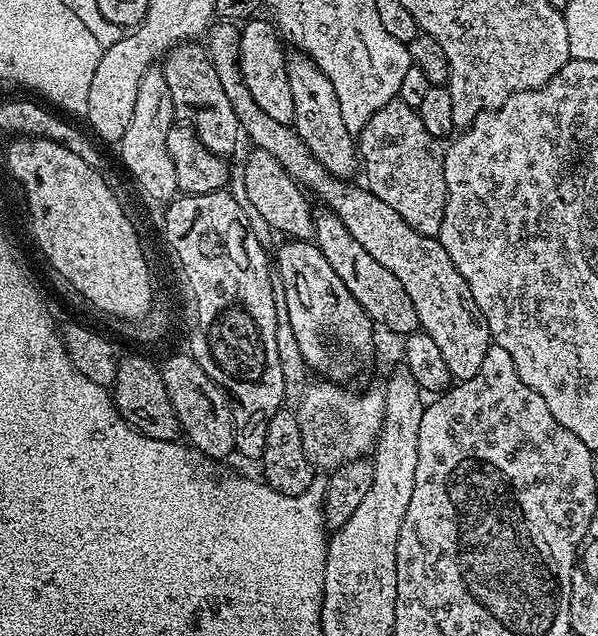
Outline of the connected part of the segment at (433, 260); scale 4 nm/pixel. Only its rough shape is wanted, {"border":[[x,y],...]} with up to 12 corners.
{"border":[[240,33],[206,51],[241,133],[278,158],[402,282],[453,381],[474,378],[486,318],[439,239],[340,180],[242,82]]}

